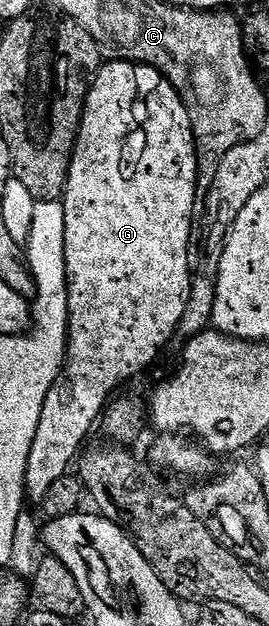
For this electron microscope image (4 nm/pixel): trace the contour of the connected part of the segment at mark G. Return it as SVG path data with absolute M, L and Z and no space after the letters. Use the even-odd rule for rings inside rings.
M110 59L103 64L98 70L98 74L94 76L94 80L90 83L90 93L86 96L86 106L82 112L82 122L80 123L80 131L78 132L78 142L74 144L74 154L70 160L70 174L68 175L68 183L66 191L62 194L60 200L64 207L64 259L66 260L66 274L68 275L68 315L70 316L70 332L68 334L68 344L66 346L66 362L62 365L60 375L56 379L56 383L52 383L52 391L48 391L48 399L44 399L44 411L40 411L40 427L36 427L36 439L32 439L32 451L28 451L28 467L26 468L26 495L27 498L34 503L41 503L44 495L48 495L48 490L52 488L52 483L56 483L56 479L67 476L71 472L72 466L79 460L80 454L83 452L84 446L87 444L86 436L99 424L100 418L108 404L115 396L117 385L122 385L125 381L133 379L137 373L148 368L150 364L158 357L158 352L169 343L175 340L178 324L180 319L184 319L184 307L188 303L188 295L190 294L190 279L192 271L188 267L188 243L190 242L190 228L194 225L196 216L196 202L199 200L196 195L196 187L198 186L198 156L196 155L196 147L194 146L194 132L192 131L192 123L190 116L186 110L186 104L180 99L180 95L172 87L169 79L163 75L159 69L154 69L151 65L140 65L137 61L119 61Z

